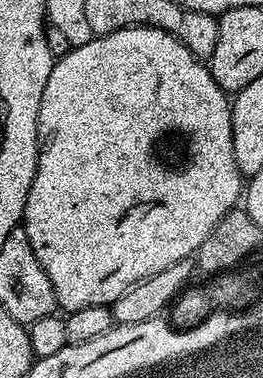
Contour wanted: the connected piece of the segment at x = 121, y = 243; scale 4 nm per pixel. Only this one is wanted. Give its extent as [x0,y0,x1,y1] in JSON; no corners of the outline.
[20,25,244,313]

